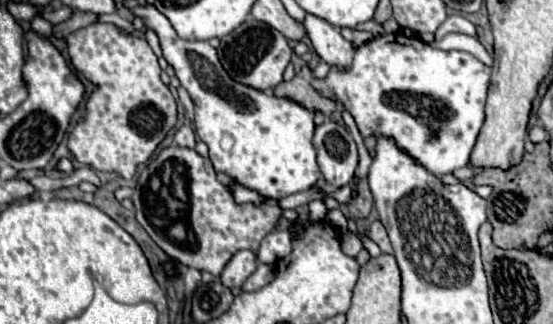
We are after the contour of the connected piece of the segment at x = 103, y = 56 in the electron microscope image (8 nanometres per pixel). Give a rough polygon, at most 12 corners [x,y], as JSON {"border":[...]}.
{"border":[[66,38],[98,88],[68,148],[130,180],[176,124],[146,40]]}

